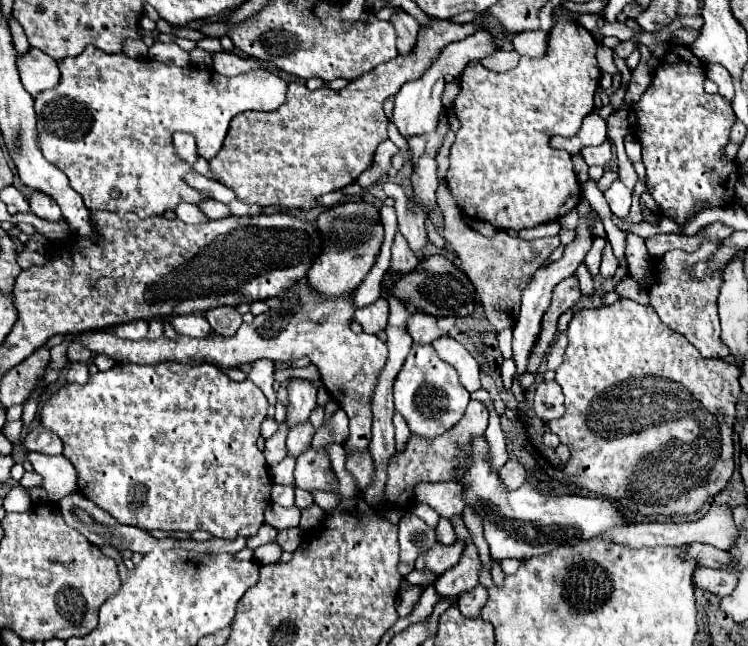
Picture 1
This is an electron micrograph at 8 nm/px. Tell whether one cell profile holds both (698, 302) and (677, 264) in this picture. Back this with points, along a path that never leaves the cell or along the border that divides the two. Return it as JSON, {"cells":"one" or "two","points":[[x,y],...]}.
{"cells":"one","points":[[685,295],[669,281]]}

